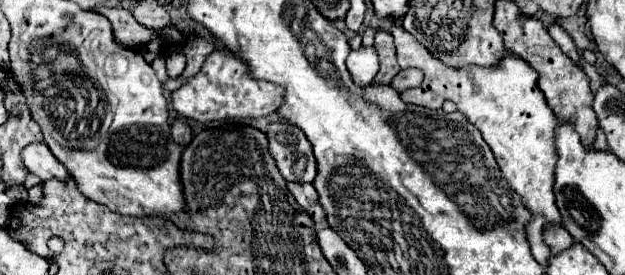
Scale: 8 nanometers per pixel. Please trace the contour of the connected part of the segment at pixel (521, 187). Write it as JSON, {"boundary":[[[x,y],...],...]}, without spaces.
{"boundary":[[[394,23],[392,37],[396,45],[398,65],[402,69],[416,67],[424,73],[422,85],[400,93],[404,103],[422,105],[426,109],[440,109],[444,101],[454,101],[456,109],[482,133],[490,145],[496,163],[500,165],[502,177],[522,197],[524,207],[532,215],[544,217],[544,229],[550,225],[562,225],[554,201],[554,165],[556,165],[556,143],[554,129],[558,125],[556,115],[548,109],[544,95],[536,89],[536,73],[524,65],[518,57],[504,57],[500,65],[492,69],[466,65],[464,69],[448,69],[440,65],[424,45],[420,45],[410,33],[404,33],[400,23]]]}

